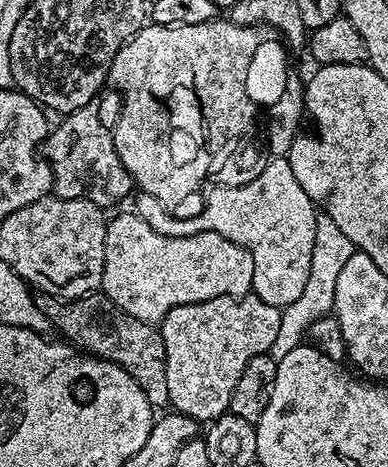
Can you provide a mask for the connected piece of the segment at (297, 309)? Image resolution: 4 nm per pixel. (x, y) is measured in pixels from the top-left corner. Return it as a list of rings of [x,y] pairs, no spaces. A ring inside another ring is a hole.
[[[323,214],[316,219],[313,258],[309,261],[309,279],[305,282],[304,292],[288,308],[282,309],[281,330],[277,330],[277,342],[273,342],[270,350],[270,355],[274,356],[276,361],[285,358],[285,354],[289,354],[289,350],[293,350],[298,344],[304,343],[310,325],[334,309],[337,277],[341,275],[345,262],[349,262],[355,251],[357,251],[355,244],[349,242],[349,237],[339,229],[337,222],[333,222],[333,218]]]

